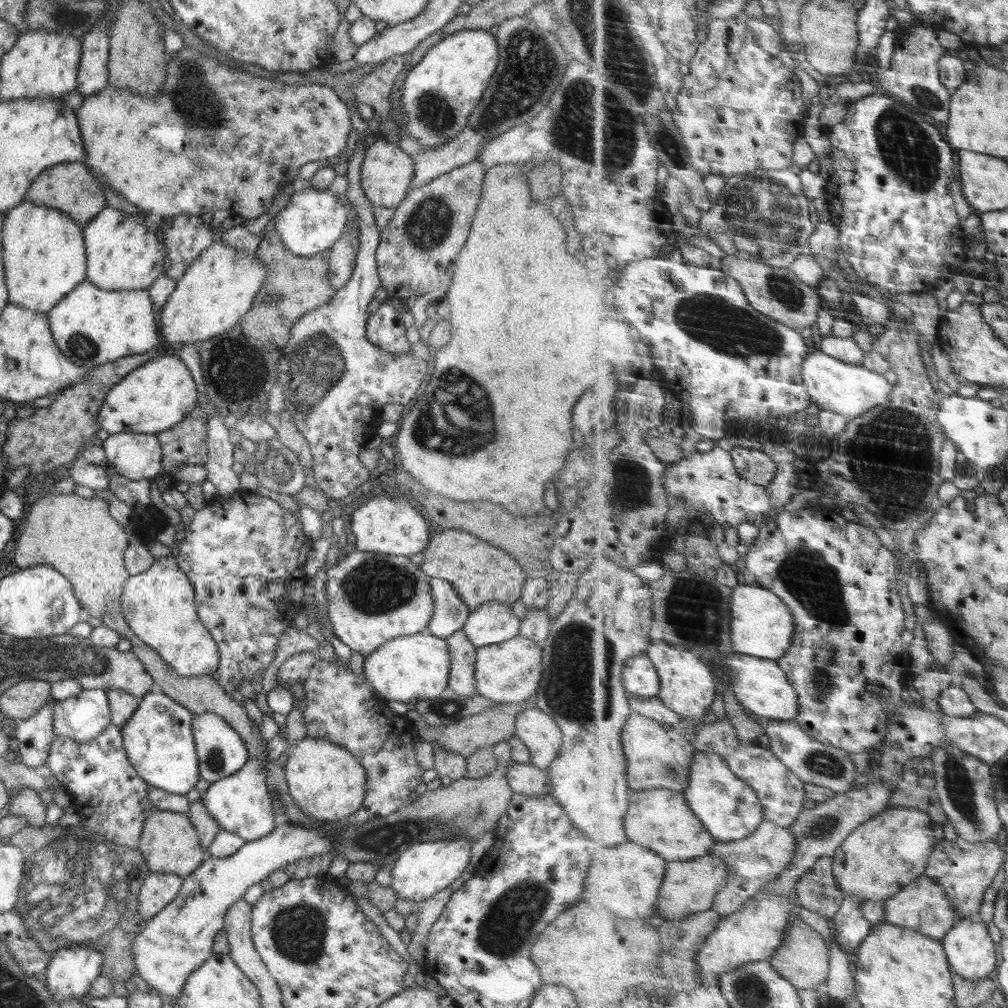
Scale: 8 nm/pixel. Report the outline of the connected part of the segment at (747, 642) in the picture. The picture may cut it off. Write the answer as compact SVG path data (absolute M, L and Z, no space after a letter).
M758 583L734 588L732 611L732 640L738 653L778 660L786 656L795 640L798 621L787 602L775 591Z

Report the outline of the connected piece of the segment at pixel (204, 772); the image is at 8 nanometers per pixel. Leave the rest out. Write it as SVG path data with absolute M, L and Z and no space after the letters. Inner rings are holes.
M202 713L193 716L192 736L198 754L198 768L202 779L216 782L238 772L249 759L249 751L241 736L223 719L214 713Z

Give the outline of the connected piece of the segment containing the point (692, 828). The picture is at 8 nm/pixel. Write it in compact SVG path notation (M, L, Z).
M669 788L633 792L638 796L632 796L632 808L626 818L629 840L655 850L669 862L708 856L709 850L719 842L703 819L692 810L684 792Z

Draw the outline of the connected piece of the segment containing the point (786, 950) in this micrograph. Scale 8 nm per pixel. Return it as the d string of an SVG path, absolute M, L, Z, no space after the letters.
M796 917L791 928L787 930L787 938L783 944L784 946L779 948L778 954L770 959L776 971L779 971L780 975L798 988L825 989L828 978L831 977L832 953L822 934L800 917Z

